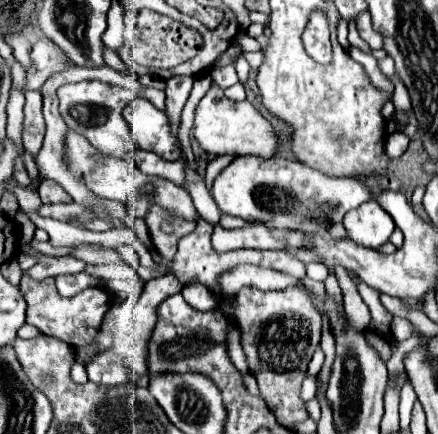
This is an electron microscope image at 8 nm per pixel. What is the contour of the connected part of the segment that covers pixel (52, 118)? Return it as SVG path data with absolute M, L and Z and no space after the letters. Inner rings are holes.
M70 68L70 70L62 70L60 74L54 74L50 80L46 80L46 84L42 86L42 96L44 96L44 118L46 118L46 138L44 138L44 146L38 154L38 168L40 168L40 174L38 174L38 180L44 180L44 178L52 178L56 180L68 194L72 196L78 196L82 198L82 202L88 202L92 208L100 208L98 204L98 196L88 192L88 188L84 184L78 184L72 176L72 172L68 170L68 164L64 160L64 136L66 136L66 130L68 126L64 124L60 112L58 112L58 96L56 96L56 90L64 84L72 84L72 82L82 82L82 80L104 80L106 68Z

